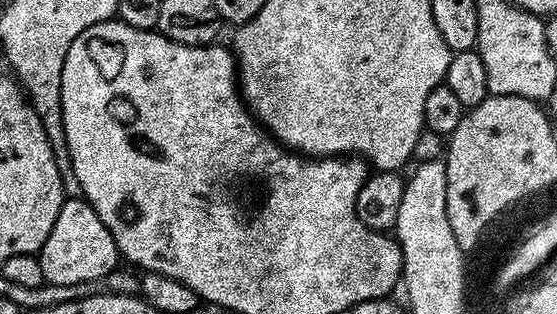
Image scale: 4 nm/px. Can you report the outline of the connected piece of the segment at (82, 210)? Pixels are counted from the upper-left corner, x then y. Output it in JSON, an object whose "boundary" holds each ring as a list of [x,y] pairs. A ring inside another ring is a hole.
{"boundary":[[[83,197],[65,198],[64,204],[58,209],[58,217],[54,217],[54,229],[50,229],[50,237],[46,237],[40,246],[38,258],[45,283],[54,285],[99,284],[118,267],[114,237],[110,229],[106,229],[102,217],[94,213],[88,200]]]}

